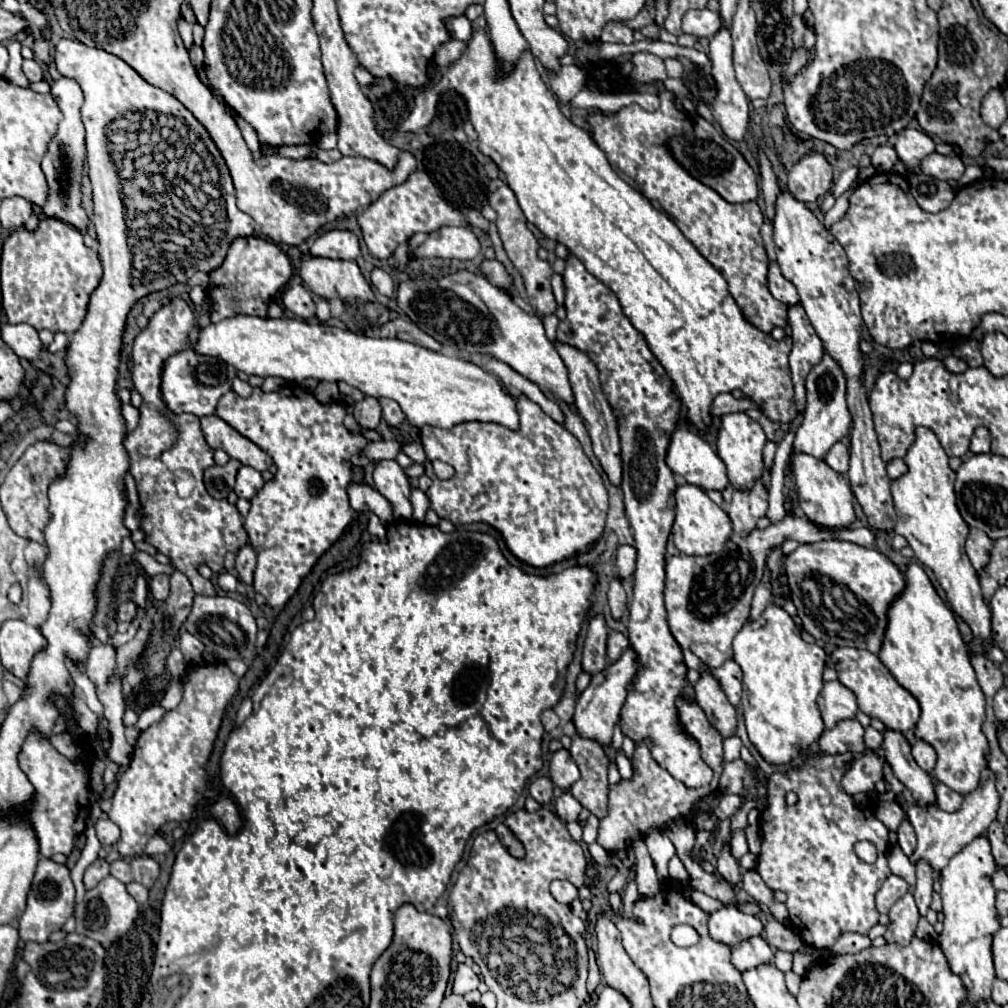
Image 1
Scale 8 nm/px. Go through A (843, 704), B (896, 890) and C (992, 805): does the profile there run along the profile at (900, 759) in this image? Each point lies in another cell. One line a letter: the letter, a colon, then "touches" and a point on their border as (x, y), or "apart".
A: apart
B: apart
C: touches (917, 801)

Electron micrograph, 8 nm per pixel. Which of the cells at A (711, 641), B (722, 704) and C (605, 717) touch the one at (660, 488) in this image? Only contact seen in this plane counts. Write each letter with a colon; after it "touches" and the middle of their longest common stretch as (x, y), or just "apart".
A: touches (666, 611)
B: touches (693, 691)
C: touches (633, 680)

